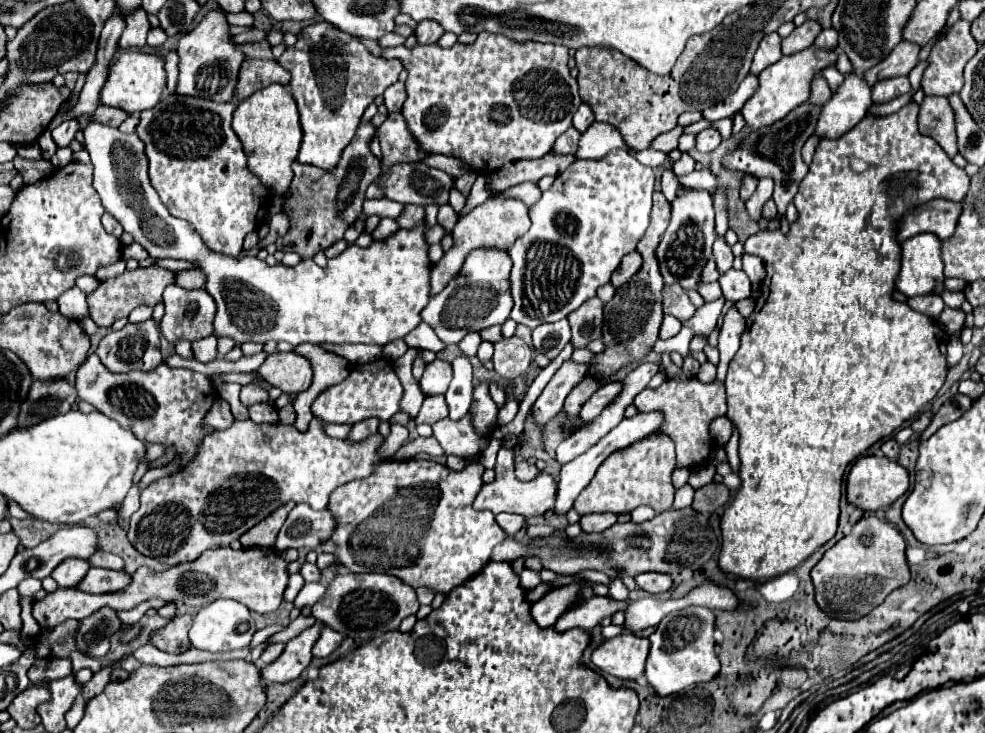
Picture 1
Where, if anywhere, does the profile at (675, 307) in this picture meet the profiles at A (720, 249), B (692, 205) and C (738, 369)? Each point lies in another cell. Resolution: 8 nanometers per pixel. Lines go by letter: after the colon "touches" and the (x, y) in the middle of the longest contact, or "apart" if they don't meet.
A: apart
B: touches (677, 283)
C: apart

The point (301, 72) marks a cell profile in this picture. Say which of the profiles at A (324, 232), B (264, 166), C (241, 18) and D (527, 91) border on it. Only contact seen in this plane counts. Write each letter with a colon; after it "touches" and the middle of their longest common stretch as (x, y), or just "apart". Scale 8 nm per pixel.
A: touches (339, 158)
B: touches (299, 120)
C: apart
D: touches (395, 59)

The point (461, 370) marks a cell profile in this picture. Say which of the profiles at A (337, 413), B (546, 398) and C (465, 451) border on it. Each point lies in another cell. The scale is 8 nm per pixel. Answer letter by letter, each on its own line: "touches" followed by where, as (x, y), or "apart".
A: apart
B: apart
C: touches (458, 419)

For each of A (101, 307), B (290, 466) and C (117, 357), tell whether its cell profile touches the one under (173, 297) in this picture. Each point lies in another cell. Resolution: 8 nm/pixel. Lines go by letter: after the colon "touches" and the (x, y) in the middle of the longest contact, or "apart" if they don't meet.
A: touches (164, 289)
B: apart
C: touches (159, 330)

